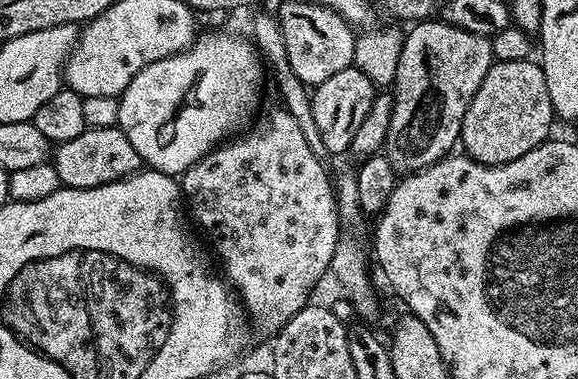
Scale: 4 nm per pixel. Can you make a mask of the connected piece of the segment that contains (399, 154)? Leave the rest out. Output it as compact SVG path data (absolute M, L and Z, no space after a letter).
M446 21L416 22L405 31L392 83L392 124L388 124L384 147L386 159L399 175L428 168L459 145L464 112L468 112L472 96L476 96L494 63L489 37L464 31Z

